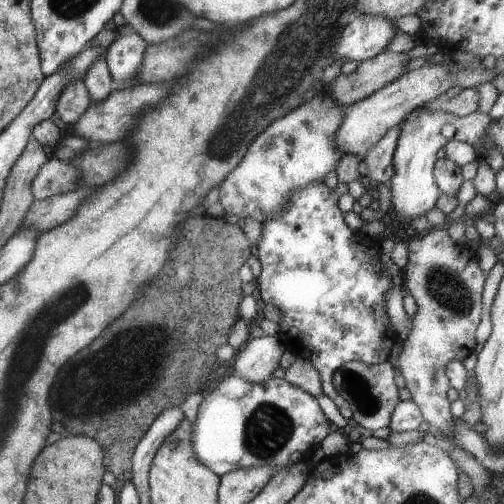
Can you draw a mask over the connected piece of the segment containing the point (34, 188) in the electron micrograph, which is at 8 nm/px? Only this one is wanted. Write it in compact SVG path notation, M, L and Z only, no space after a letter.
M47 159L31 180L31 194L34 200L69 192L77 182L79 172L62 160Z

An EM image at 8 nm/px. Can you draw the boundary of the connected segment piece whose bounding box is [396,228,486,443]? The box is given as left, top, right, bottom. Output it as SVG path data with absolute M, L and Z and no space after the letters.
M432 228L419 236L419 239L411 239L405 243L408 251L408 259L404 266L404 291L411 294L416 302L417 309L411 320L411 329L407 338L403 341L402 351L396 361L396 369L403 376L406 388L411 395L411 401L415 403L421 416L429 427L435 428L446 443L451 439L453 417L449 413L449 400L445 392L448 389L448 378L445 367L451 360L461 361L471 352L475 346L475 328L479 324L481 314L481 290L486 278L486 273L478 266L476 252L467 246L456 244L450 240L446 230Z

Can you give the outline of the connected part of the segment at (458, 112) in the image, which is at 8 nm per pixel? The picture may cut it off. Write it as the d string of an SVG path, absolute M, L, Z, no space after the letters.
M474 87L462 88L461 92L453 98L447 98L445 94L427 100L417 107L427 108L427 110L437 110L437 112L449 112L453 116L463 117L469 113L477 111L477 94Z

